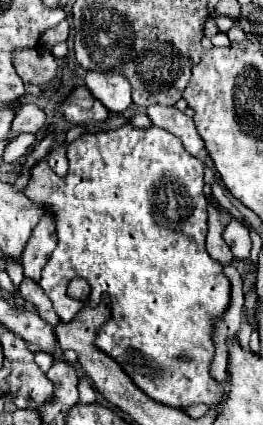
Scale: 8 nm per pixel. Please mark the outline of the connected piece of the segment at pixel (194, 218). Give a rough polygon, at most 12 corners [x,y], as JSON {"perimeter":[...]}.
{"perimeter":[[132,123],[24,189],[58,247],[62,323],[94,345],[154,401],[218,405],[204,163]]}

